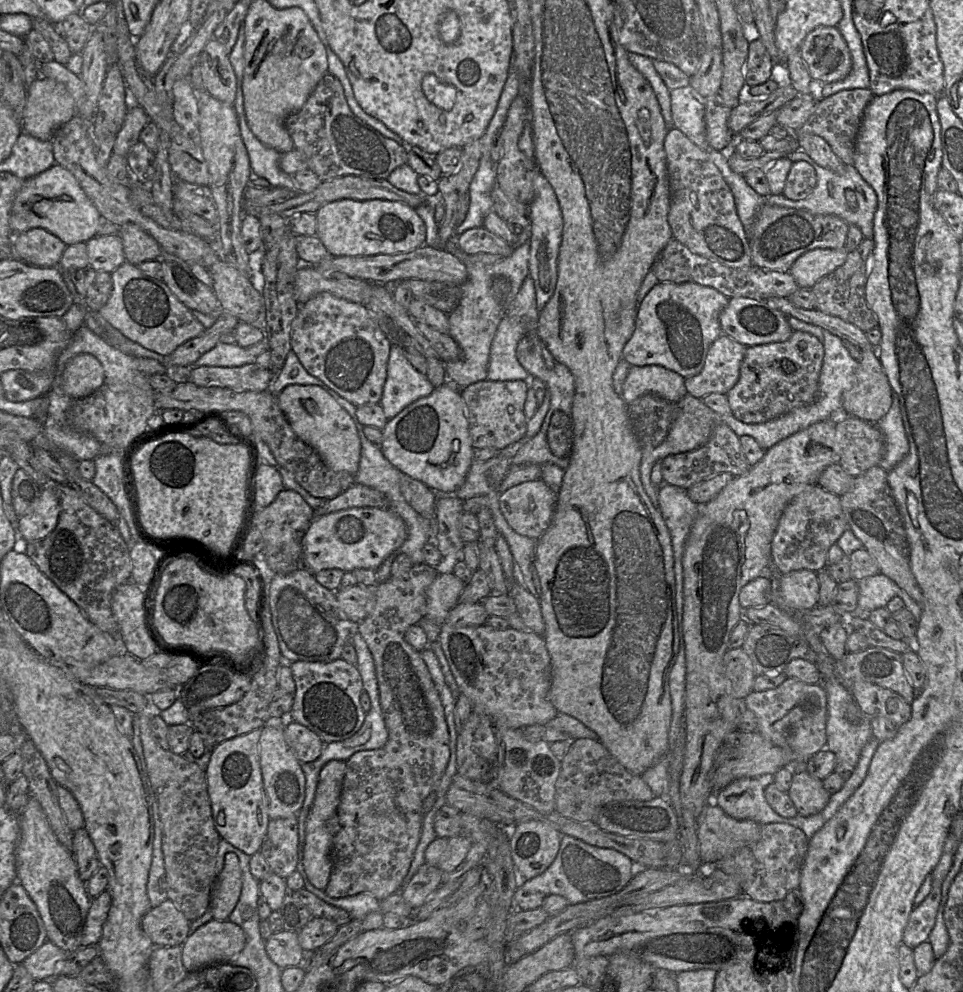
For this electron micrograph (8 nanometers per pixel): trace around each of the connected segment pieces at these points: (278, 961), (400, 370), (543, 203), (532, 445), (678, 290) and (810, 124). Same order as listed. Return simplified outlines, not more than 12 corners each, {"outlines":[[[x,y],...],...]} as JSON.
{"outlines":[[[282,930],[265,942],[280,968],[304,965],[298,932]],[[392,345],[380,401],[394,418],[434,389]],[[537,170],[529,205],[536,308],[554,293],[563,216]],[[552,415],[525,439],[512,465],[554,464],[566,470],[570,458],[555,456],[547,443]],[[658,282],[622,350],[631,366],[699,374],[729,298]],[[869,88],[842,90],[818,101],[803,133],[823,138],[853,165]]]}

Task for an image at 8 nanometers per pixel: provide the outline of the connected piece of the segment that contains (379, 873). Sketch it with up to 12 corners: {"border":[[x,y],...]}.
{"border":[[434,567],[372,587],[357,625],[388,740],[346,771],[324,889],[401,890],[449,761],[440,696],[405,640]]}

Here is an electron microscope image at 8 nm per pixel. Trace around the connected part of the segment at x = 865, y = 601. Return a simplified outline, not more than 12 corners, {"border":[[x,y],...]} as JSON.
{"border":[[879,572],[858,580],[857,613],[899,596],[919,624],[922,605]]}

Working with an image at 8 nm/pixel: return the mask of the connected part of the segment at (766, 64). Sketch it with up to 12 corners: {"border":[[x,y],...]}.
{"border":[[759,38],[749,42],[744,69],[752,87],[773,77],[774,61]]}

